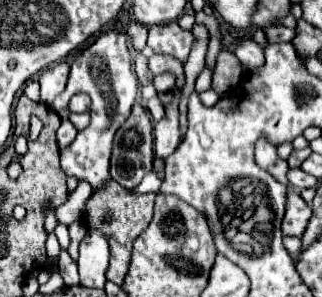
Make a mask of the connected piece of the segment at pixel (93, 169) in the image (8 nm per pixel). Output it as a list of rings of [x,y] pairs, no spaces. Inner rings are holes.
[[[120,31],[102,33],[78,59],[72,63],[70,77],[66,89],[52,101],[52,109],[60,111],[68,107],[68,101],[74,93],[88,93],[92,99],[92,123],[78,132],[76,140],[60,151],[60,163],[66,175],[74,175],[76,179],[86,179],[96,189],[104,179],[108,179],[108,161],[112,151],[112,139],[122,121],[126,121],[132,103],[136,101],[136,73],[132,73],[132,55],[126,45],[126,35]]]

